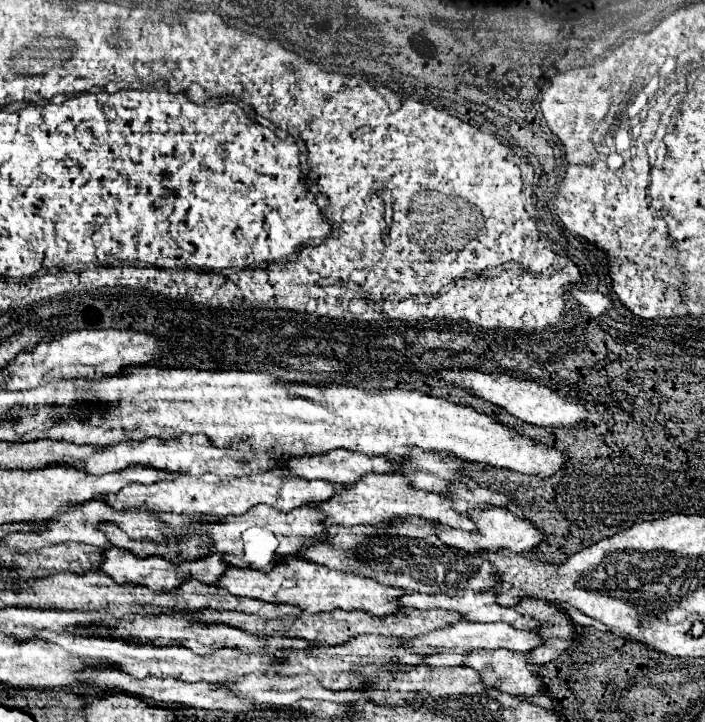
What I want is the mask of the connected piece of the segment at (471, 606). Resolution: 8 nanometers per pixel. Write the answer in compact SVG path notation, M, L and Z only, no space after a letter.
M456 589L454 593L410 593L400 597L402 607L414 609L448 609L464 615L466 621L506 621L516 625L516 629L536 629L540 621L534 617L522 615L514 607L502 607L496 601L494 591L474 592L468 589Z

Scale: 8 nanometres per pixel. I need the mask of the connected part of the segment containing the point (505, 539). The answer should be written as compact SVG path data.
M488 509L484 513L472 513L470 517L472 517L472 521L478 523L478 531L468 533L468 531L462 531L462 529L436 525L436 533L438 533L440 541L444 541L450 547L464 549L464 551L468 551L472 555L482 553L482 551L490 551L490 553L498 553L498 551L522 553L522 551L532 551L540 543L546 541L546 533L544 531L540 531L534 523L530 523L524 517L518 517L516 513L512 513L508 509Z

